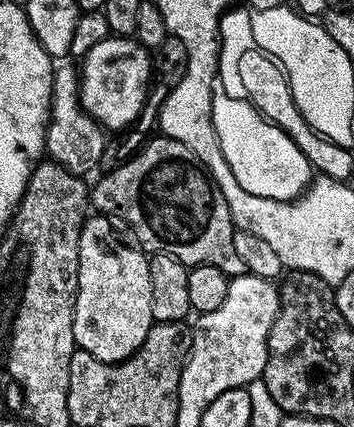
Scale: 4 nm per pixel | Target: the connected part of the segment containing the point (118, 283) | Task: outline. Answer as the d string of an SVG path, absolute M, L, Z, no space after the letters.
M89 216L81 226L73 341L76 349L95 356L100 362L126 362L141 347L143 340L147 340L147 332L155 325L151 316L151 268L149 258L136 245L124 246L117 239L112 225L114 223L108 217Z

